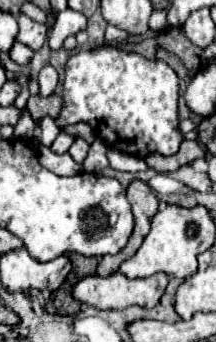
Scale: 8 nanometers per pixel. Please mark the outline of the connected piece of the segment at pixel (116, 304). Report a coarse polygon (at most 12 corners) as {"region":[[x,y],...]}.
{"region":[[89,275],[73,297],[97,309],[155,307],[167,275]]}

